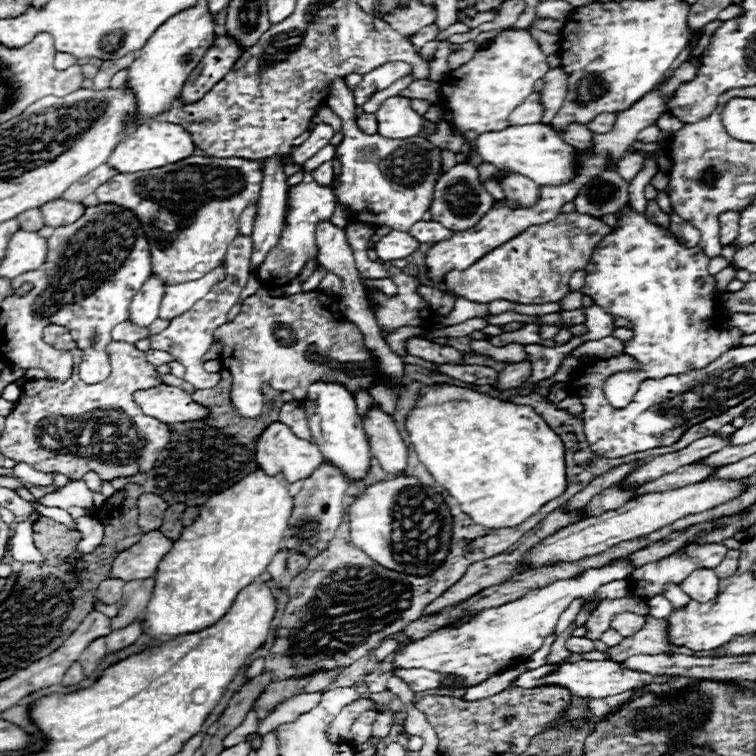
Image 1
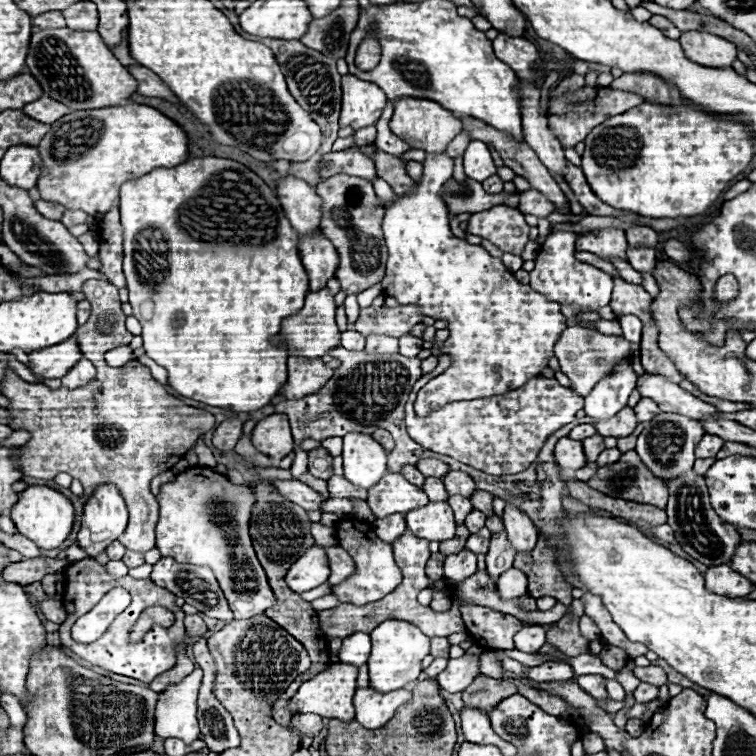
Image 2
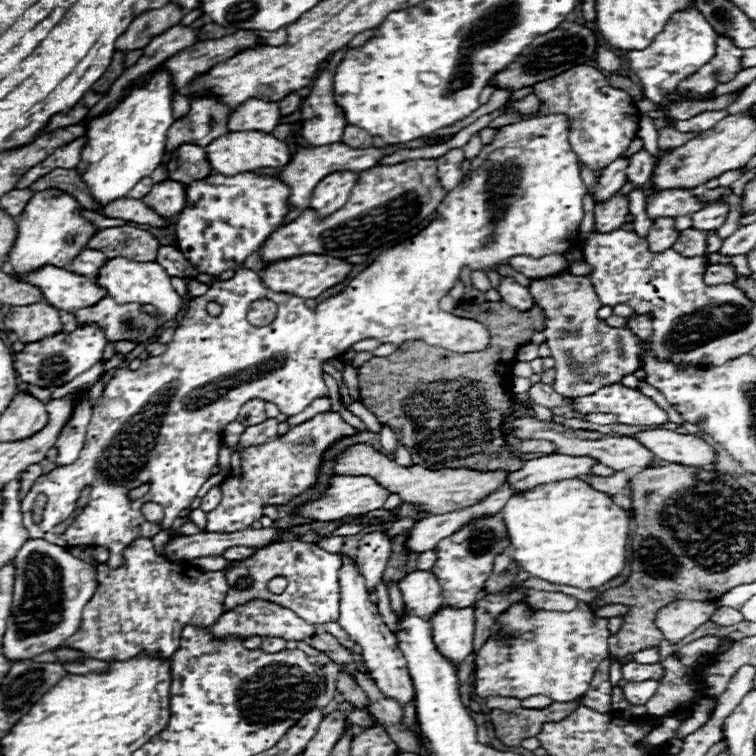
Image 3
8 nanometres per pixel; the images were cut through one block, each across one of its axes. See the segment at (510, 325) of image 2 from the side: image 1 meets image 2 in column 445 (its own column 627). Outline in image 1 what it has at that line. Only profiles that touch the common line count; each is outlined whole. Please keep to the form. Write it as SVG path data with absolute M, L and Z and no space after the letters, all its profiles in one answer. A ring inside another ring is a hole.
M634 152L634 154L626 154L626 156L620 160L616 172L618 172L626 182L632 182L632 180L636 178L636 174L642 170L642 166L644 166L644 158L642 158L638 152ZM626 204L620 212L616 212L618 222L610 234L606 234L594 248L588 270L586 270L586 284L582 288L584 294L588 294L594 304L600 304L608 314L620 316L632 322L634 338L626 342L624 352L634 356L642 364L640 370L628 370L618 372L610 376L604 384L604 396L614 408L624 408L632 402L632 396L638 392L638 386L646 378L662 378L668 374L682 374L696 368L706 368L712 360L716 360L726 350L734 348L738 344L738 338L744 336L740 330L720 330L712 326L712 290L716 284L716 278L710 276L708 264L710 256L702 252L700 246L686 248L682 246L670 230L664 230L656 224L652 224L644 214L638 214L632 210L630 204Z

